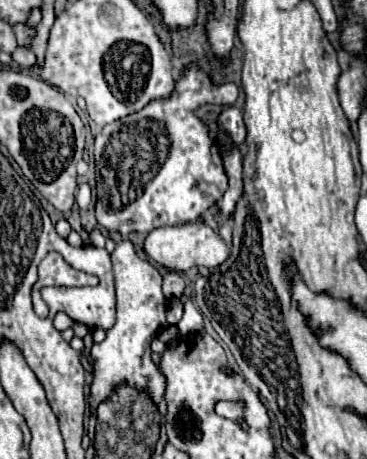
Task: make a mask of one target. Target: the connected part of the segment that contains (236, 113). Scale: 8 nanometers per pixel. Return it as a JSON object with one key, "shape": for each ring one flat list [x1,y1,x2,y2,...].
{"shape":[[228,107,226,111,222,111,218,125,230,135,228,139,230,139,234,145,238,145,238,147,244,145,246,127,244,127,244,123,242,123,242,111,240,111,240,109]]}

